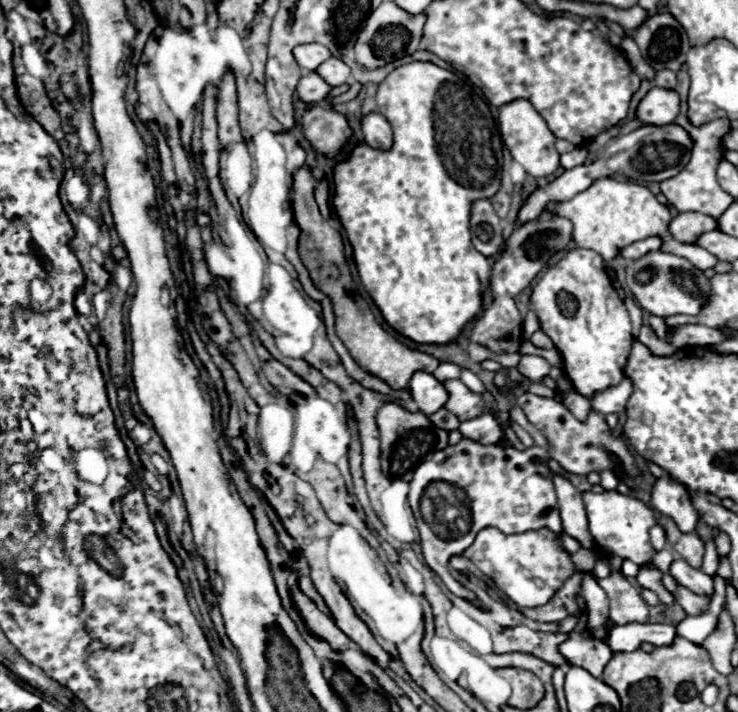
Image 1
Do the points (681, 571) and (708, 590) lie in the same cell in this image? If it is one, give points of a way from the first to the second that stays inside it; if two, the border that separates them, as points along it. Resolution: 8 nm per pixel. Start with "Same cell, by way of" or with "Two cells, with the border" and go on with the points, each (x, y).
Same cell, by way of (682, 575)

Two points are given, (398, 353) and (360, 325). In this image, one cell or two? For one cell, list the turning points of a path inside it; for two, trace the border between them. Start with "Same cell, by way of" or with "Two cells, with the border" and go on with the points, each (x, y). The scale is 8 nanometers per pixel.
Same cell, by way of (374, 344)

